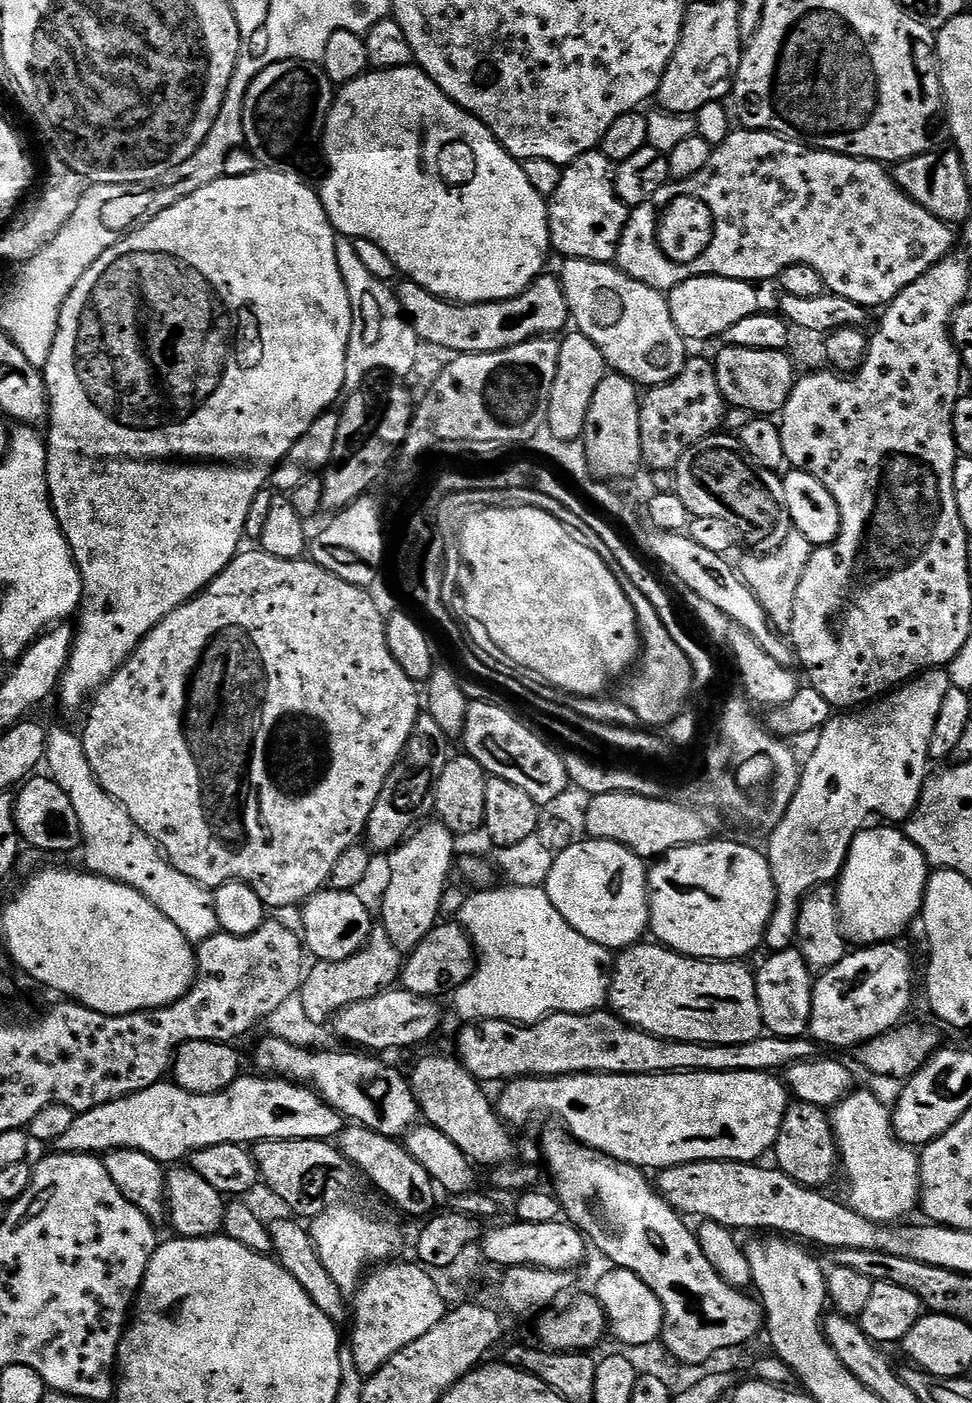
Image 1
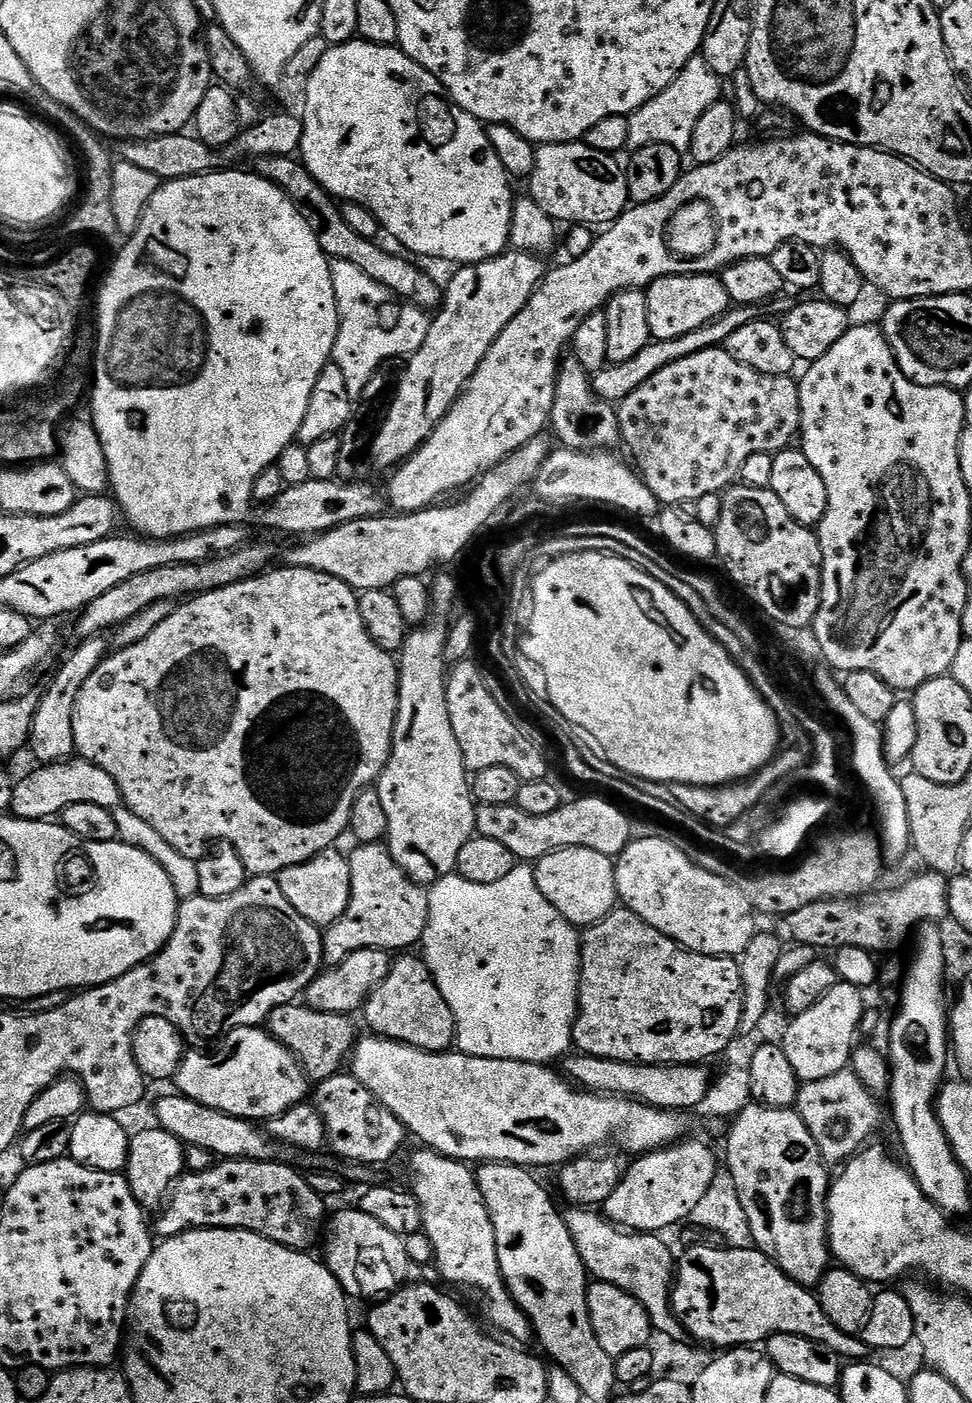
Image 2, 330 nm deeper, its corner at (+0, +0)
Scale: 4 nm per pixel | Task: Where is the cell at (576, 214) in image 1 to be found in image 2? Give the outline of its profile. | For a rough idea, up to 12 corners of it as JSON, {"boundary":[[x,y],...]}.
{"boundary":[[541,144],[527,191],[561,225],[607,226],[630,204],[616,156]]}

